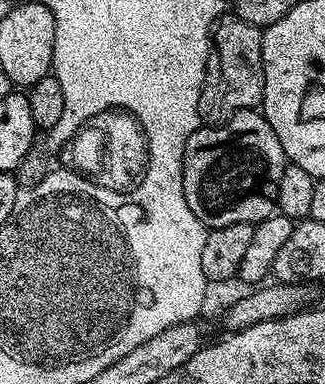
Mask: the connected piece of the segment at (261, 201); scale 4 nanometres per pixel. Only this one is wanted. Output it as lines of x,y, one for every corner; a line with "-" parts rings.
261,110
238,111
224,123
199,126
198,131
192,133
192,137
188,137
184,145
182,184
188,209
192,209
192,213
196,213
196,217
200,217
200,221
208,229
264,221
275,214
280,173
284,173
287,162
284,149

